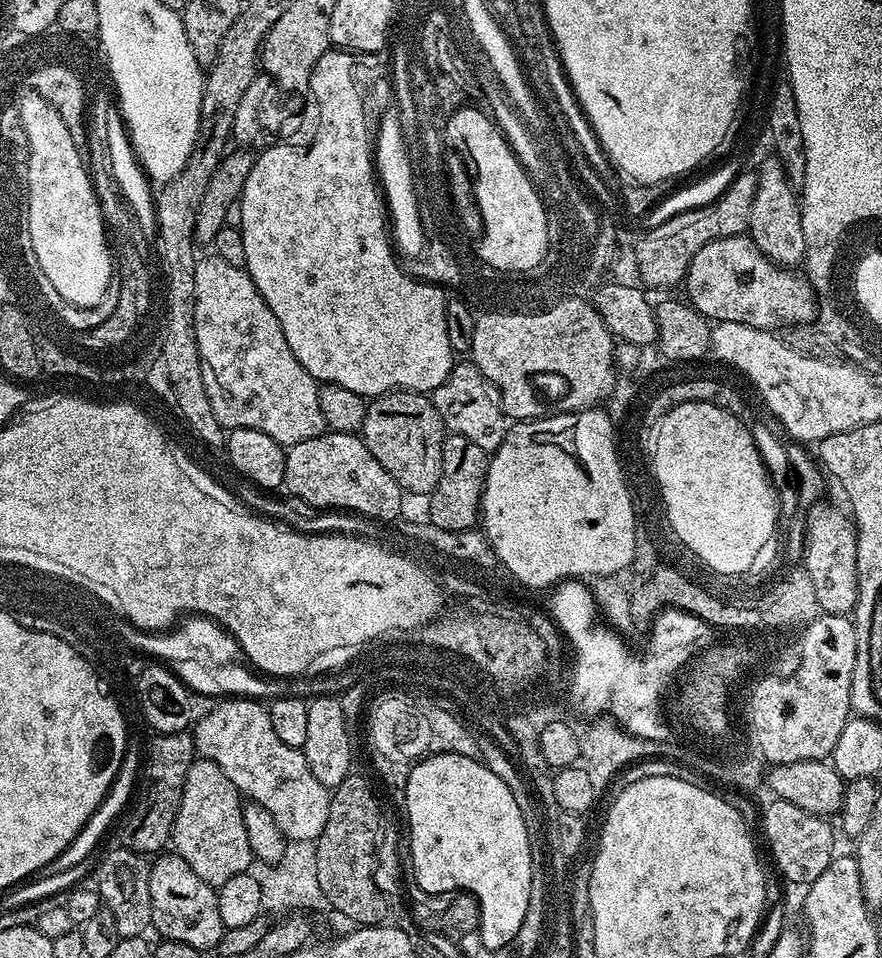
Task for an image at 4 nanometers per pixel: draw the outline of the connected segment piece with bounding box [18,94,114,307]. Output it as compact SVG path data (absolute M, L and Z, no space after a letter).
M27 95L19 97L18 124L28 139L28 161L32 164L30 239L38 266L42 266L42 274L50 278L54 290L58 290L66 302L76 307L93 307L102 302L114 273L114 256L110 248L108 252L108 244L104 241L104 220L100 217L102 204L97 200L93 177L85 167L85 157L78 154L78 146L74 146L74 138L70 138L70 130L66 130L66 122L62 122L58 110L41 96Z

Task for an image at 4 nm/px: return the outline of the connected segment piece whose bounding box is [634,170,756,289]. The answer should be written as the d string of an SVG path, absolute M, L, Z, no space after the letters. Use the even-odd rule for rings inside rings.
M741 171L732 184L725 189L723 195L717 197L712 203L679 213L665 222L657 231L649 231L644 236L645 240L634 248L641 281L649 289L650 287L672 288L675 284L679 285L688 275L688 267L694 254L698 254L702 246L723 236L739 236L747 233L750 206L754 206L755 189L755 171Z

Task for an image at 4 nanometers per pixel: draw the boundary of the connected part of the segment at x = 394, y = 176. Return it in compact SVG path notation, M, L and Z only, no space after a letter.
M388 116L382 122L382 135L374 144L374 166L384 195L388 216L390 219L390 232L395 251L410 258L417 259L425 251L428 237L424 233L424 216L418 208L418 198L414 192L414 176L408 158L408 147L401 132L399 116Z

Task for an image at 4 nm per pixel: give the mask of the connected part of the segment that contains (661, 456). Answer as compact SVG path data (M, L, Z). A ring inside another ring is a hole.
M688 401L675 409L665 421L657 448L660 483L664 485L672 520L684 540L709 564L725 571L740 571L772 531L771 489L774 486L756 449L756 440L752 437L755 435L734 414L706 402Z

